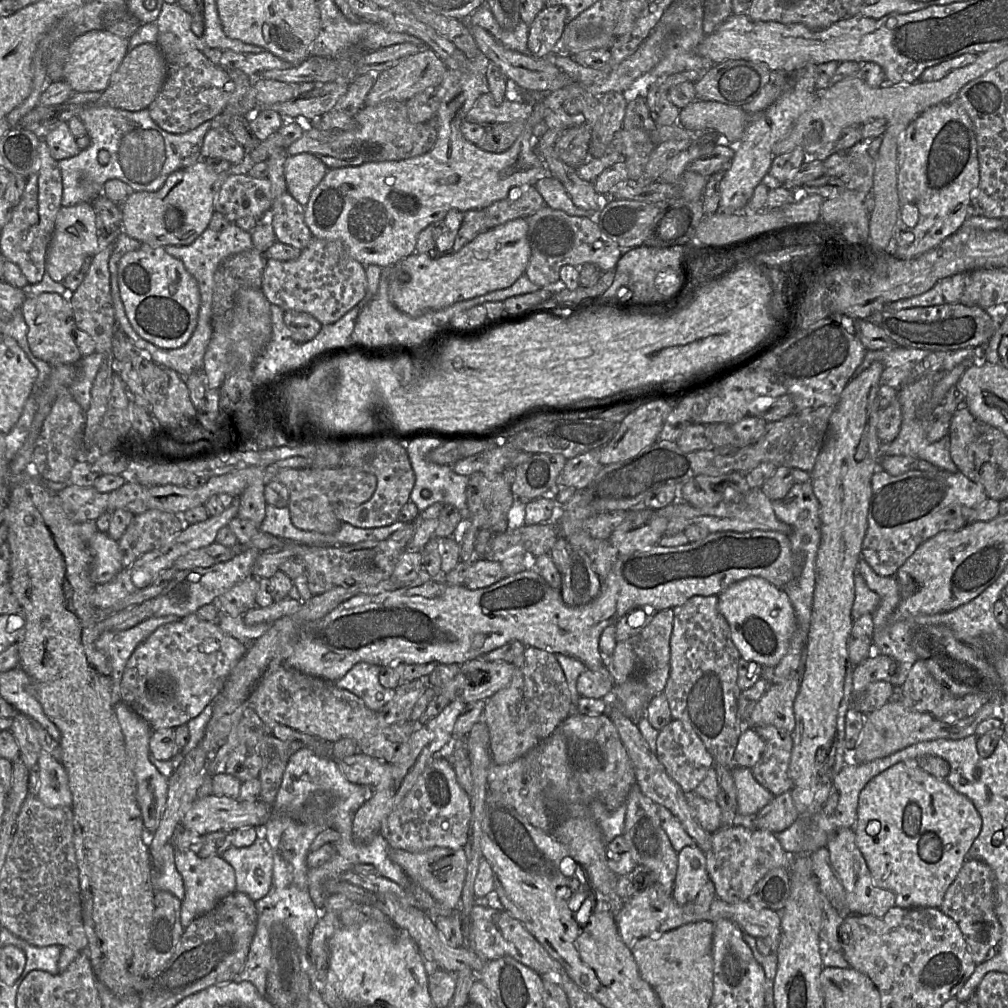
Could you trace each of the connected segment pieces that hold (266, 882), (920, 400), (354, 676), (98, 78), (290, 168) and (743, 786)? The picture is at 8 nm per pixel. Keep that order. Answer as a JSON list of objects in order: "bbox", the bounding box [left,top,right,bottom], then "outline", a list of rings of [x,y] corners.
[{"bbox":[221,832,274,902],"outline":[[[260,832],[251,846],[231,846],[221,857],[233,867],[238,891],[247,894],[254,902],[268,894],[274,861],[272,848],[264,834]]]},{"bbox":[881,369,958,472],"outline":[[[945,369],[939,372],[928,374],[921,379],[903,385],[899,388],[898,399],[902,408],[902,424],[898,436],[886,447],[881,446],[881,455],[904,455],[912,456],[917,459],[924,459],[932,463],[939,469],[950,472],[957,472],[958,467],[953,462],[950,455],[950,437],[949,434],[936,442],[930,442],[927,439],[927,427],[930,423],[930,395],[934,385],[942,377]]]},{"bbox":[334,662,395,712],"outline":[[[359,662],[341,679],[334,682],[334,685],[355,694],[369,709],[378,712],[393,698],[395,693],[393,689],[384,688],[380,684],[380,668],[378,665]]]},{"bbox":[63,29,129,92],"outline":[[[105,29],[93,30],[74,38],[63,68],[63,80],[75,92],[103,92],[112,75],[128,53],[129,39],[119,37]]]},{"bbox":[285,154,328,207],"outline":[[[313,154],[288,156],[285,162],[287,191],[305,207],[313,189],[322,181],[328,170],[327,166]]]},{"bbox":[732,767,774,816],"outline":[[[734,767],[732,778],[737,794],[737,812],[741,815],[755,816],[774,798],[756,781],[749,768]]]}]

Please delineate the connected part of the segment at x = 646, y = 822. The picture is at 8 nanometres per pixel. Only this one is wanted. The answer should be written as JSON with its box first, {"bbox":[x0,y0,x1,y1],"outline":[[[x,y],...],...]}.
{"bbox":[622,784,677,893],"outline":[[[635,784],[626,800],[626,815],[622,836],[627,841],[631,854],[637,865],[649,868],[655,876],[655,883],[667,893],[672,893],[677,871],[677,852],[660,824],[658,805],[650,801]]]}

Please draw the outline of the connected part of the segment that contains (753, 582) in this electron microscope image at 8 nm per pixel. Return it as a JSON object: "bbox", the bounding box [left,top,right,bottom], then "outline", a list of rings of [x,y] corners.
{"bbox":[718,576,797,667],"outline":[[[750,576],[731,584],[718,595],[718,610],[727,620],[731,639],[741,657],[746,661],[755,661],[761,666],[775,667],[786,654],[789,641],[797,629],[795,610],[788,595],[782,588],[759,576]]]}

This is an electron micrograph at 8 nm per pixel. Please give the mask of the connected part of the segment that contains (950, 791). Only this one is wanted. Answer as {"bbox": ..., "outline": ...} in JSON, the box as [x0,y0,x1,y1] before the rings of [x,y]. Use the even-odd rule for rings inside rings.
{"bbox":[853,762,982,908],"outline":[[[898,762],[873,777],[859,794],[857,820],[853,826],[855,844],[862,853],[872,882],[875,886],[891,891],[895,895],[895,906],[899,908],[939,908],[945,892],[956,878],[966,860],[966,853],[981,831],[982,819],[973,803],[963,794],[957,792],[945,779],[938,779],[918,767],[916,763]]]}

